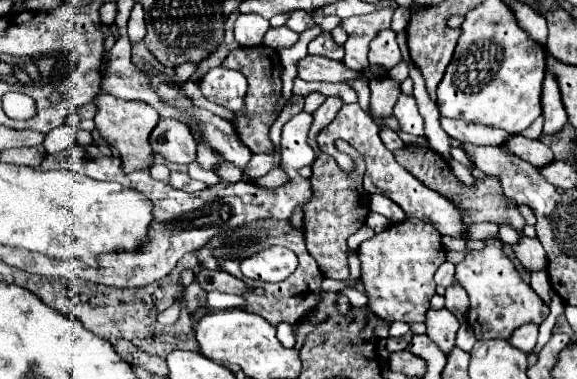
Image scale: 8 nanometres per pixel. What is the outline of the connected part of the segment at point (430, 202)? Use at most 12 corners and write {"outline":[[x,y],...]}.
{"outline":[[343,105],[319,131],[321,153],[337,139],[365,159],[365,175],[407,217],[461,237],[461,211],[405,171],[379,139],[379,125]]}

